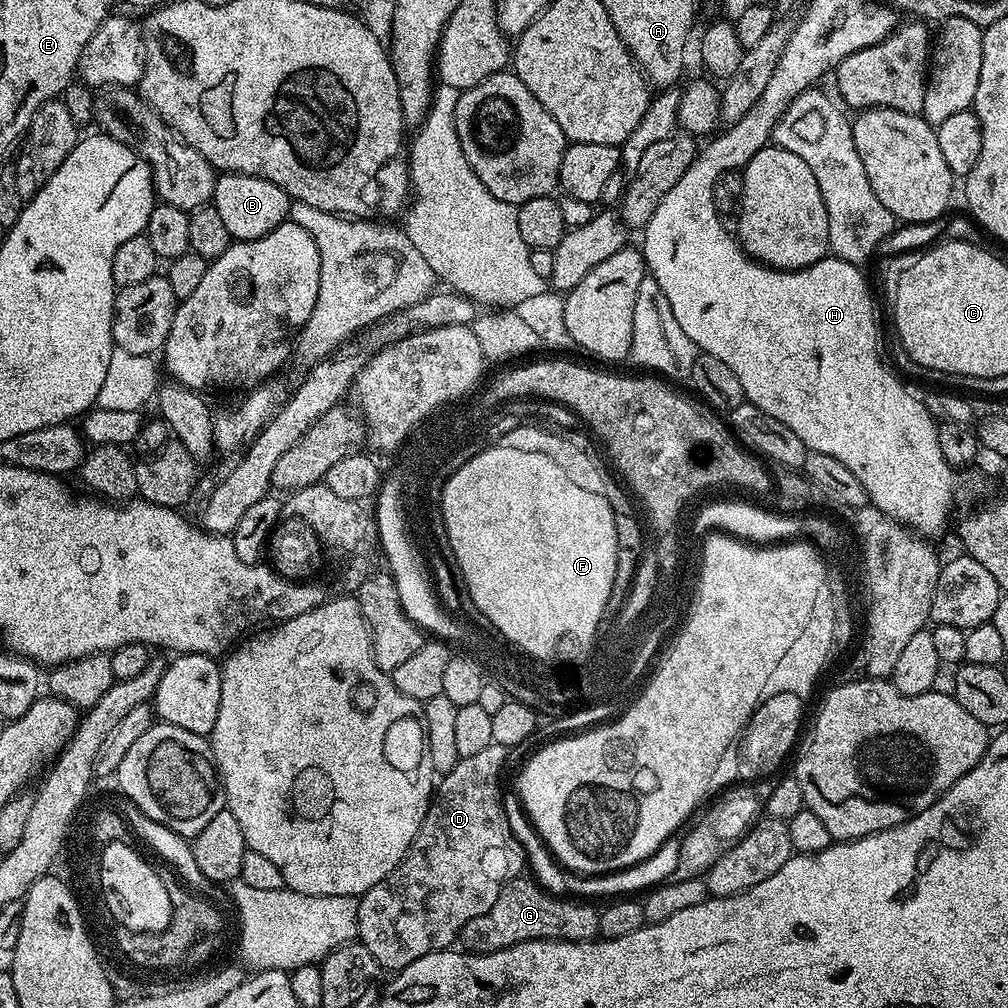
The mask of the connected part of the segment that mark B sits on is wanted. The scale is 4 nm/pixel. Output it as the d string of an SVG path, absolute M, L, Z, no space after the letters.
M241 172L217 175L210 204L216 208L223 225L229 230L231 239L236 242L262 238L290 216L290 197L281 188L274 186L274 182Z

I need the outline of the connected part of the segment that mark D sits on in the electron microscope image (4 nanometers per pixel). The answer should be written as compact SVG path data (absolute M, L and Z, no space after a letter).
M493 743L490 746L486 746L486 750L482 750L478 754L460 757L459 762L454 766L454 770L443 773L441 780L444 781L441 784L439 781L438 787L435 789L429 803L426 818L414 838L414 842L408 848L407 854L402 858L402 862L388 877L382 882L378 882L378 886L366 890L363 896L359 897L356 906L358 910L358 918L356 919L358 940L359 943L366 946L366 950L370 950L370 954L374 954L374 962L378 962L381 969L392 968L391 970L399 970L410 966L410 962L418 962L418 958L426 958L426 954L451 949L457 943L460 931L466 926L466 922L478 918L478 914L486 914L486 910L490 910L490 906L494 906L494 902L498 902L498 894L504 886L511 884L513 880L517 879L525 871L524 851L522 846L518 846L518 842L510 834L510 822L506 822L502 787L500 788L500 771L504 768L504 759L507 756L510 756L509 749Z

